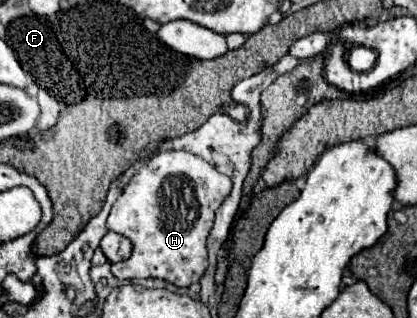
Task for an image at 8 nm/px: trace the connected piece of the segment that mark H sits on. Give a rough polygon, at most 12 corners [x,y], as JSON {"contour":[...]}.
{"contour":[[161,151],[113,205],[133,243],[117,279],[175,287],[207,269],[231,179]]}

